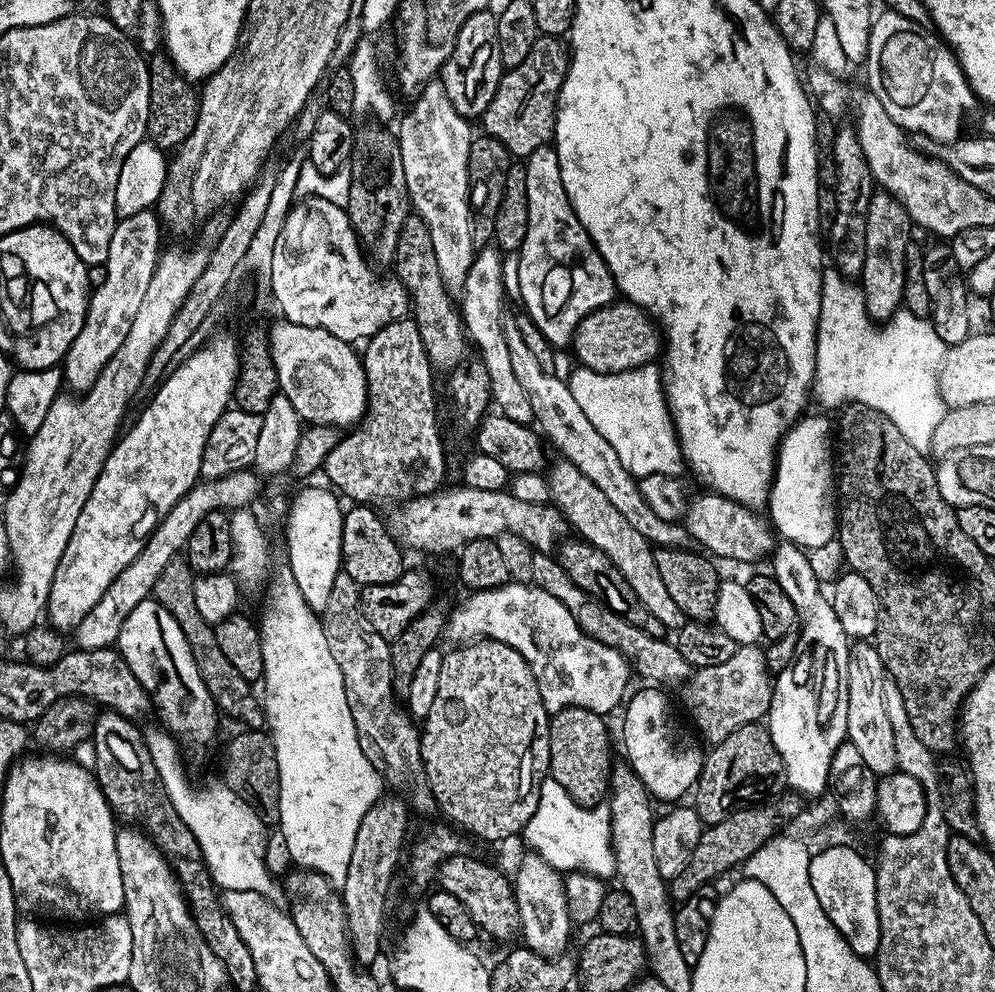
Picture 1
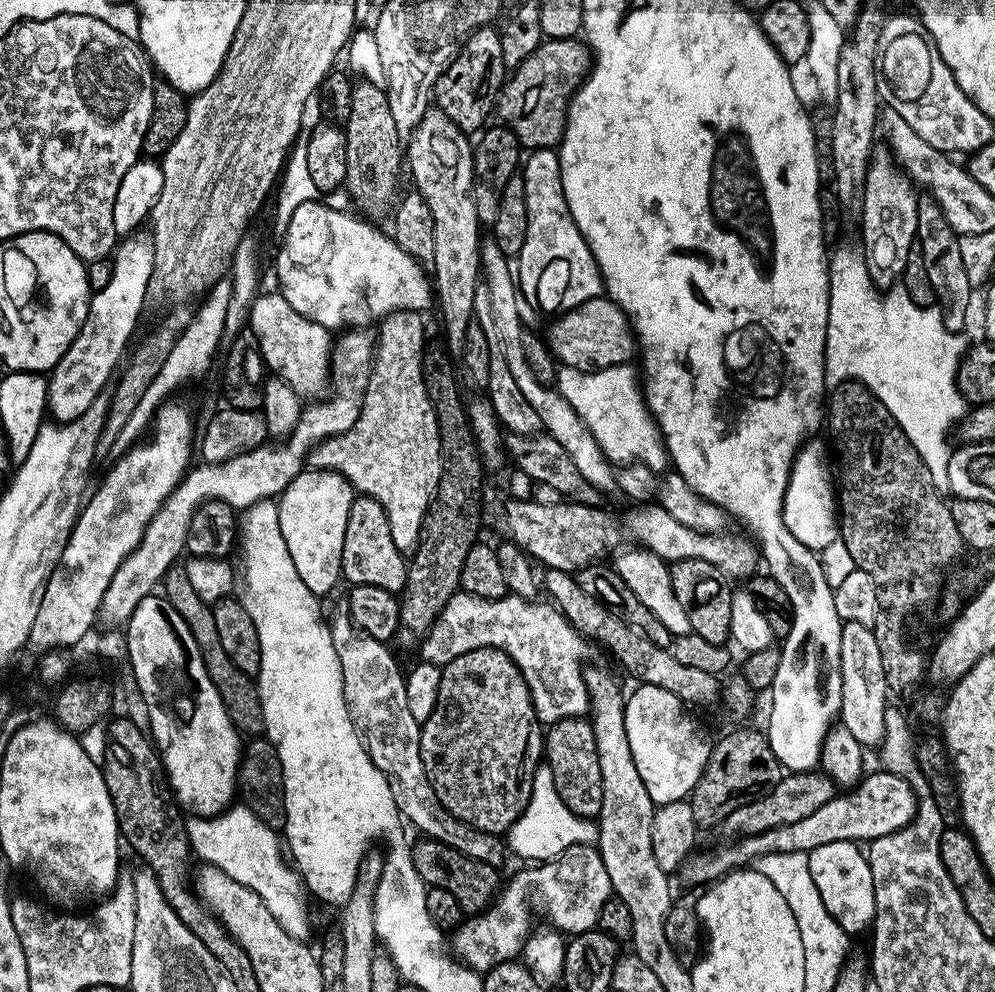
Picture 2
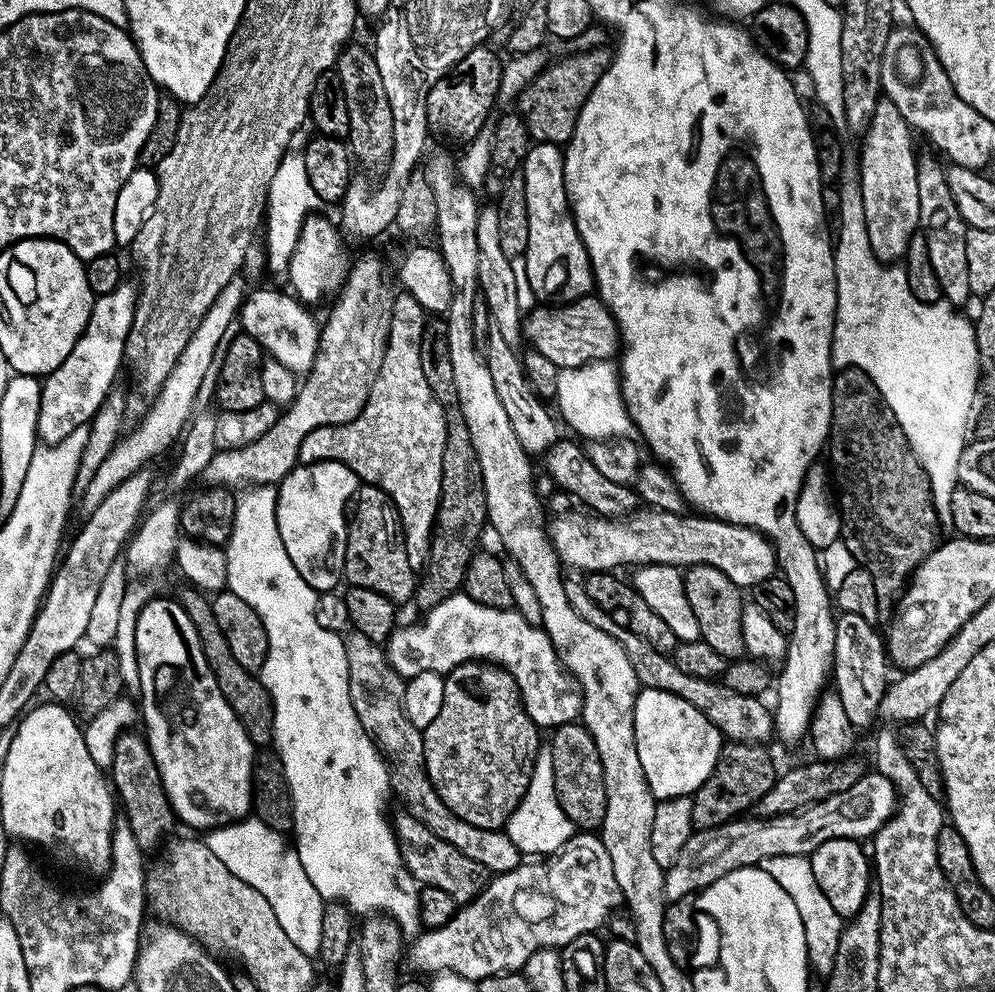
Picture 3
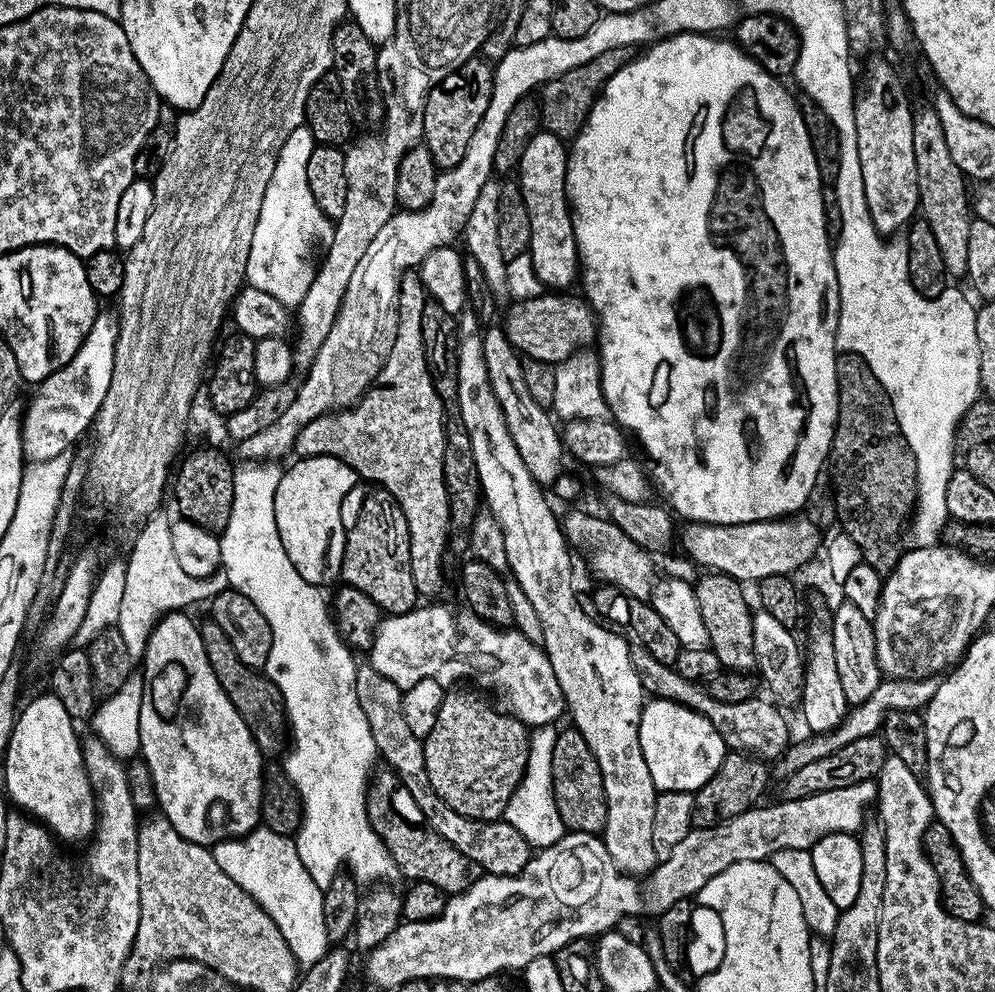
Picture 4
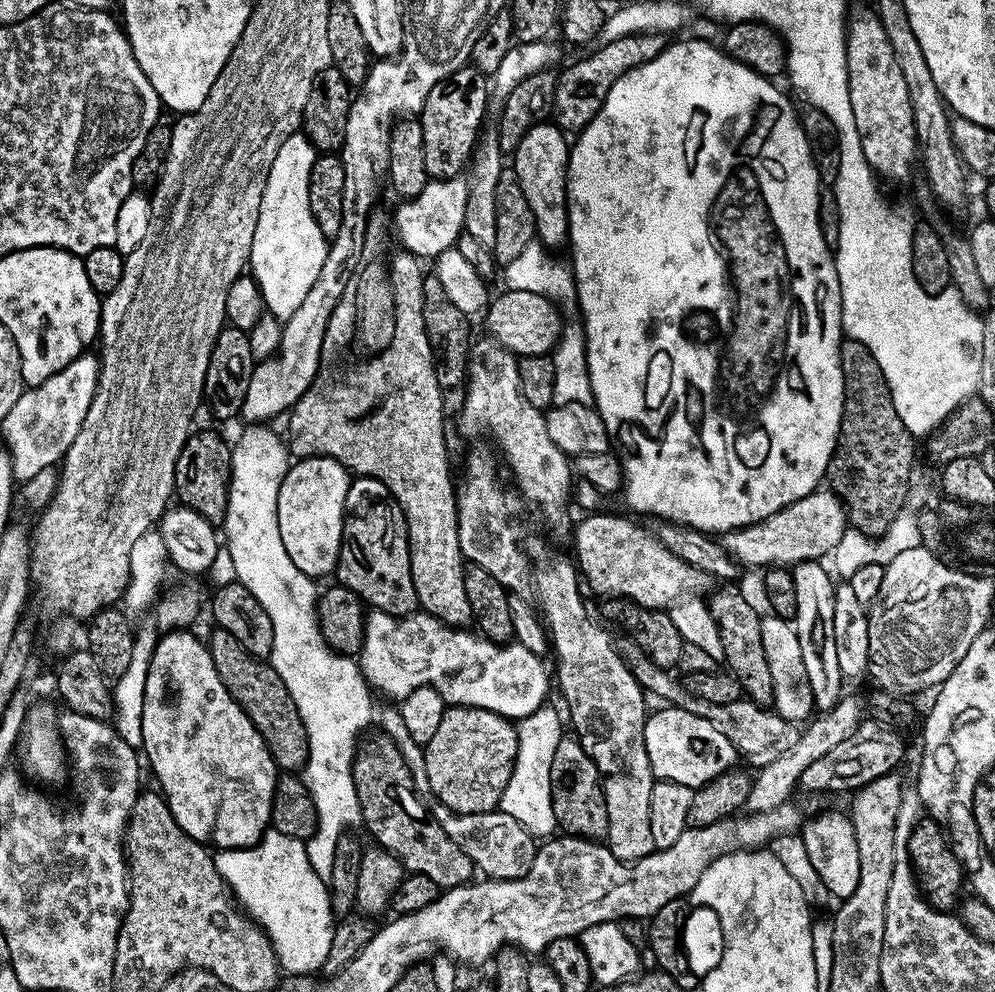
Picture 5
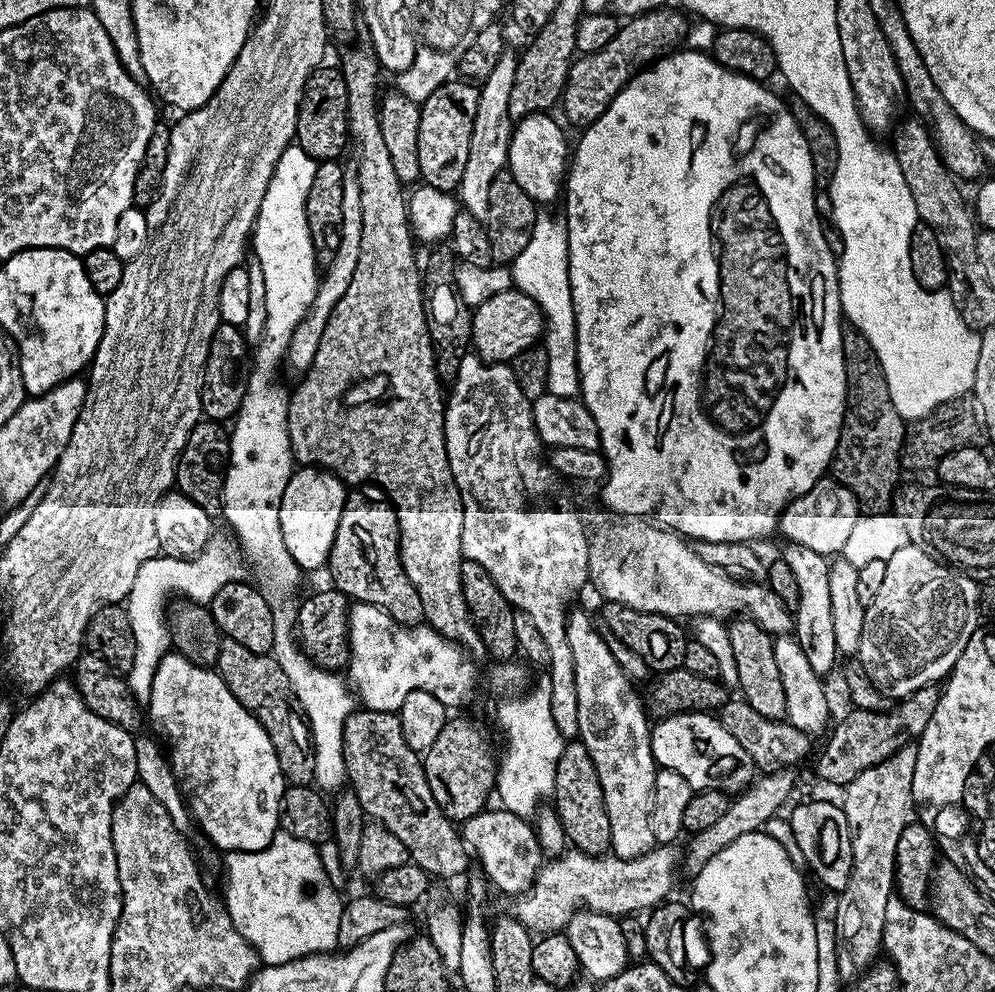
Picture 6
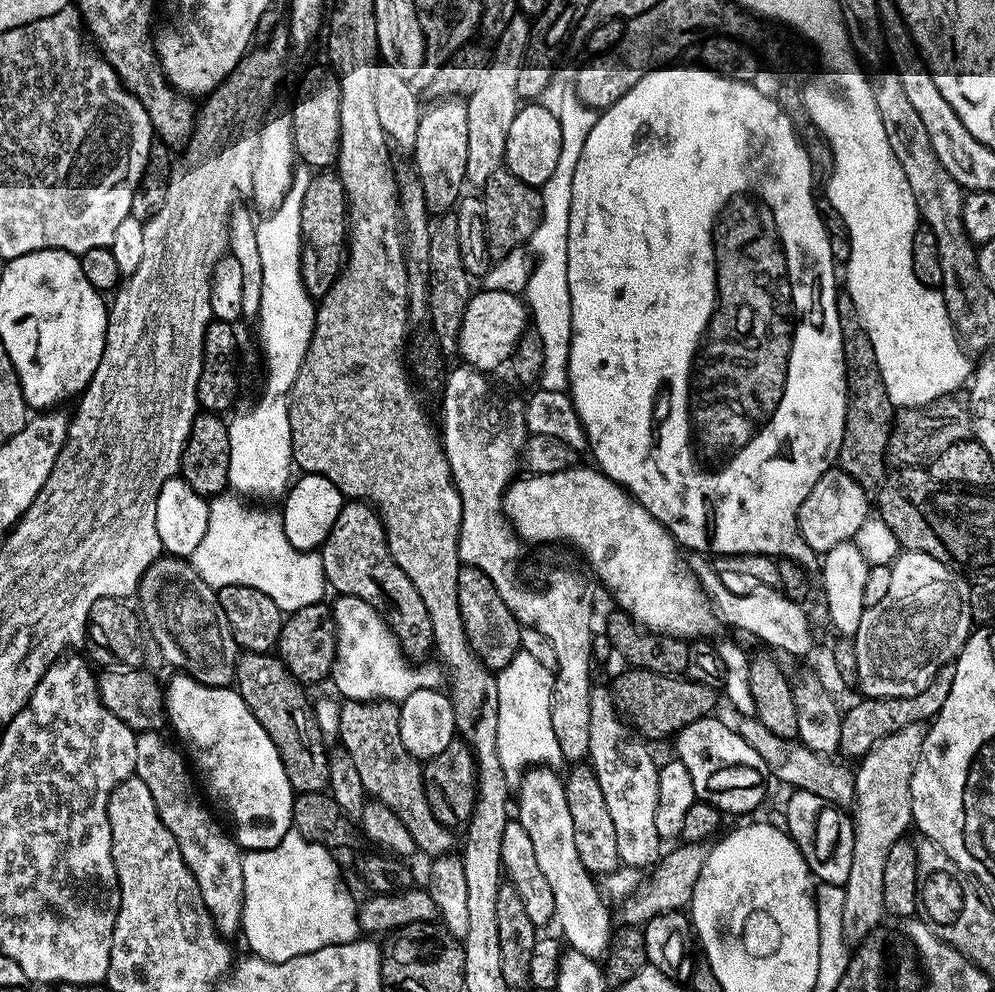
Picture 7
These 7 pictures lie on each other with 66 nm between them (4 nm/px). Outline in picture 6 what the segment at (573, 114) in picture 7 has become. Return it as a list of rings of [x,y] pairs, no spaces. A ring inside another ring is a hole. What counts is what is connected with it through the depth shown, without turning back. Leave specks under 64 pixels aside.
[[[537,215],[536,224],[530,234],[530,240],[526,248],[518,254],[510,265],[512,283],[521,292],[525,292],[538,306],[544,315],[544,335],[542,347],[546,350],[547,372],[546,382],[550,394],[559,396],[579,397],[580,371],[578,370],[578,342],[576,341],[576,311],[574,310],[574,298],[570,290],[570,274],[568,273],[568,225],[563,219],[556,216]]]

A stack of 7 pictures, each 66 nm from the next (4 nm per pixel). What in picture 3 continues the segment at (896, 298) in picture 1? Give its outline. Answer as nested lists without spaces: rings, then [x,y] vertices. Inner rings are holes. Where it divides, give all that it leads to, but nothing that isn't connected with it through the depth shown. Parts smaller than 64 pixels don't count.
[[[881,98],[874,106],[874,114],[867,128],[862,133],[864,145],[860,148],[860,172],[858,179],[862,190],[862,210],[866,218],[866,234],[870,238],[870,246],[879,260],[885,262],[900,262],[908,255],[908,239],[920,227],[918,218],[918,170],[917,152],[912,150],[913,129],[908,127],[906,118],[898,112],[898,106],[887,98]]]

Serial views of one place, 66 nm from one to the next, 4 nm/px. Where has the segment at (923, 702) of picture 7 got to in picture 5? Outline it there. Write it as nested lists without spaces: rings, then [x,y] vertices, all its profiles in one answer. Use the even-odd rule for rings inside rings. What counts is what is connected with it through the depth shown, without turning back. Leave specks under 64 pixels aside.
[[[866,718],[860,722],[855,728],[854,733],[850,734],[848,738],[830,750],[825,757],[818,758],[813,765],[806,768],[805,773],[802,774],[799,785],[806,788],[810,792],[856,792],[860,788],[876,781],[880,777],[884,777],[893,773],[896,766],[904,756],[904,742],[901,738],[903,736],[899,731],[888,728],[882,723],[878,723],[875,718]]]

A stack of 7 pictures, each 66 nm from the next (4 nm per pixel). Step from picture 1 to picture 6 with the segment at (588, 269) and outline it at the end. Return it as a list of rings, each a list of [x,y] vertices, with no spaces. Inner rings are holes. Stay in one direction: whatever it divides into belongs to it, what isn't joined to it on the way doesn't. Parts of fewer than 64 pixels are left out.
[[[535,112],[515,121],[508,147],[507,171],[512,173],[514,182],[540,206],[561,199],[562,185],[570,167],[570,140],[568,144],[560,129],[561,121],[557,120],[548,112]]]

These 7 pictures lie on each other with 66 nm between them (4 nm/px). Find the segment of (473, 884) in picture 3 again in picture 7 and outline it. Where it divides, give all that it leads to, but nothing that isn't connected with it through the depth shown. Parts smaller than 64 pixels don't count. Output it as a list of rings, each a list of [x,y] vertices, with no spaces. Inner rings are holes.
[[[390,700],[343,701],[336,736],[354,761],[367,795],[398,814],[399,820],[414,838],[417,849],[430,858],[451,853],[455,833],[434,818],[426,801],[423,765],[402,743],[399,705]]]

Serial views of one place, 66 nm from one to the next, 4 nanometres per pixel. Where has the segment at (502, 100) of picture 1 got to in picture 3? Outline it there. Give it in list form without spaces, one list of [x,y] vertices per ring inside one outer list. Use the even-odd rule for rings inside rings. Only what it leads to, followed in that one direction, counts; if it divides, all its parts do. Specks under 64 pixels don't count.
[[[607,47],[591,48],[588,52],[573,51],[572,56],[564,56],[561,60],[553,59],[547,68],[543,68],[533,80],[524,87],[518,97],[518,115],[524,119],[529,137],[538,144],[567,145],[574,134],[574,126],[578,122],[578,114],[590,98],[594,86],[602,78],[608,68],[610,52]]]

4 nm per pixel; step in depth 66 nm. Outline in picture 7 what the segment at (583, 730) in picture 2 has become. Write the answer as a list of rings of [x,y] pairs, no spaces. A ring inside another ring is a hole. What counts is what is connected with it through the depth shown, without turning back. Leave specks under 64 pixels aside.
[[[580,762],[563,777],[566,790],[566,806],[570,806],[570,819],[574,822],[574,843],[578,858],[587,872],[593,877],[603,878],[621,867],[618,854],[618,833],[614,830],[614,821],[610,818],[610,809],[606,806],[606,797],[602,795],[602,786],[587,763]]]

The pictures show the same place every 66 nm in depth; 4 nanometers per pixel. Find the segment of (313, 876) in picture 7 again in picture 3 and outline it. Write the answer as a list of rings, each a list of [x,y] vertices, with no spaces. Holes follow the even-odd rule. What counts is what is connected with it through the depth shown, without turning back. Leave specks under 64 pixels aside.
[[[255,818],[211,829],[206,836],[208,848],[214,850],[216,857],[222,861],[222,866],[226,866],[230,874],[238,874],[242,882],[254,886],[254,890],[258,890],[258,894],[262,894],[262,898],[270,902],[274,910],[274,918],[278,918],[278,926],[286,930],[290,942],[294,942],[294,946],[298,946],[302,954],[315,957],[319,953],[322,942],[322,914],[326,901],[318,894],[318,890],[314,890],[310,878],[306,878],[306,870],[302,870],[302,862],[298,858],[295,847],[289,841],[287,844],[284,840],[287,839],[281,833],[270,830],[270,826],[266,826]]]

